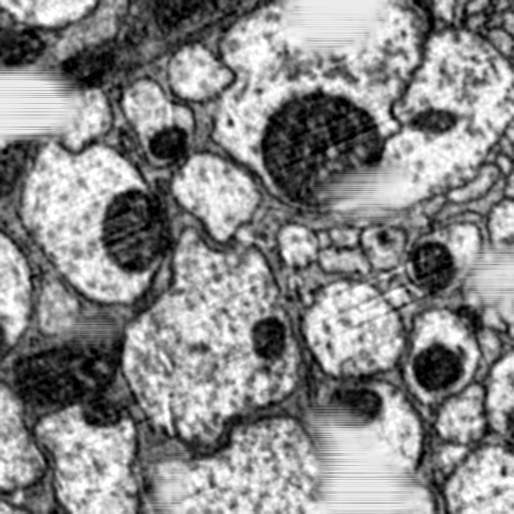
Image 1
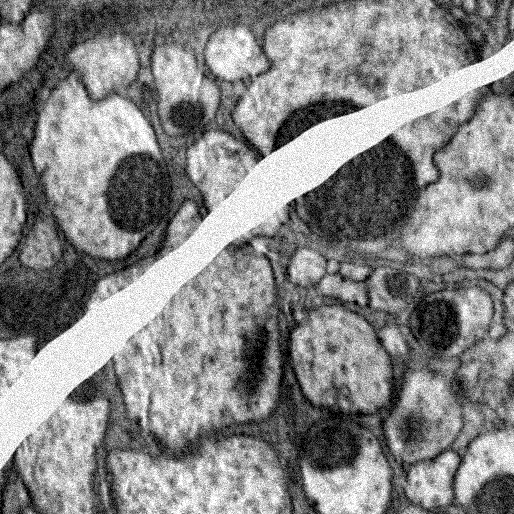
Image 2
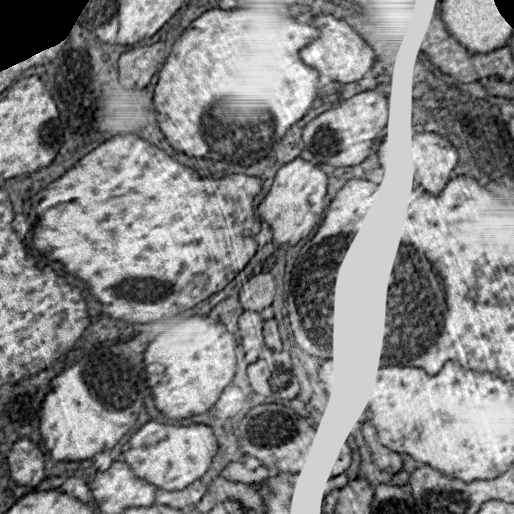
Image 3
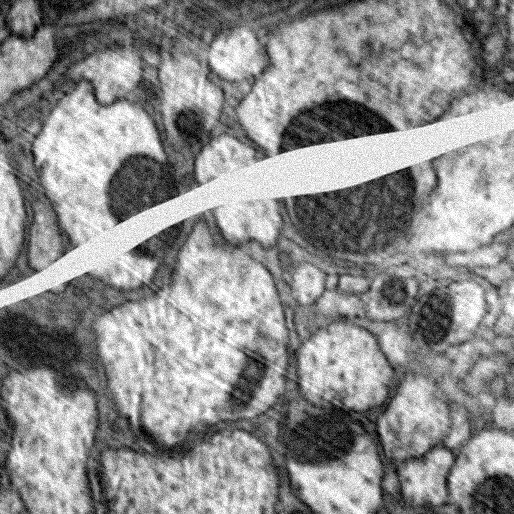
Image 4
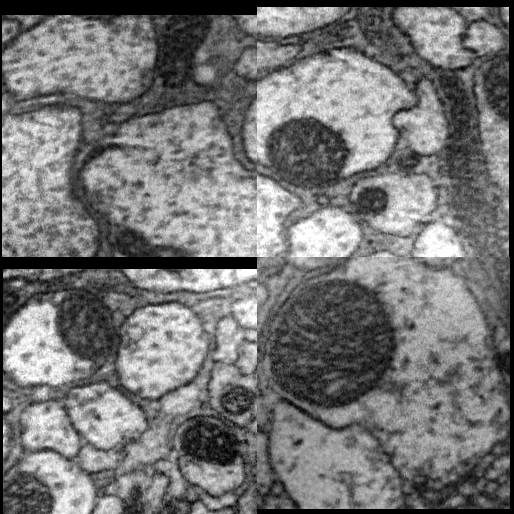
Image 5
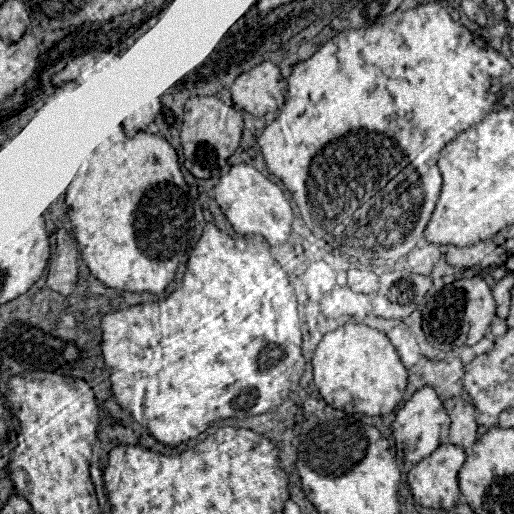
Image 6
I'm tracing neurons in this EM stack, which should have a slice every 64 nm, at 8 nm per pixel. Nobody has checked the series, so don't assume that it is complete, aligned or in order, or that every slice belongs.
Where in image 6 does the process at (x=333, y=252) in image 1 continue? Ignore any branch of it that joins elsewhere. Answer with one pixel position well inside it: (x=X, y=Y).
(x=341, y=301)

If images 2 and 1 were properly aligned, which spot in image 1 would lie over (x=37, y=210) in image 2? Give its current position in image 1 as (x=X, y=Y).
(x=40, y=271)

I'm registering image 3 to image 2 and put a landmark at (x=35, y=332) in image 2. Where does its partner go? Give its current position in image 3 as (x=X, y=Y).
(x=65, y=112)

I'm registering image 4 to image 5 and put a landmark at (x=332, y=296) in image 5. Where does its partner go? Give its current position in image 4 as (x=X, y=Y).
(x=308, y=200)

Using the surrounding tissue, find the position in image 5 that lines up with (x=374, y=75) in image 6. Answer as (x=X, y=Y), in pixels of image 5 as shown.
(x=443, y=359)

